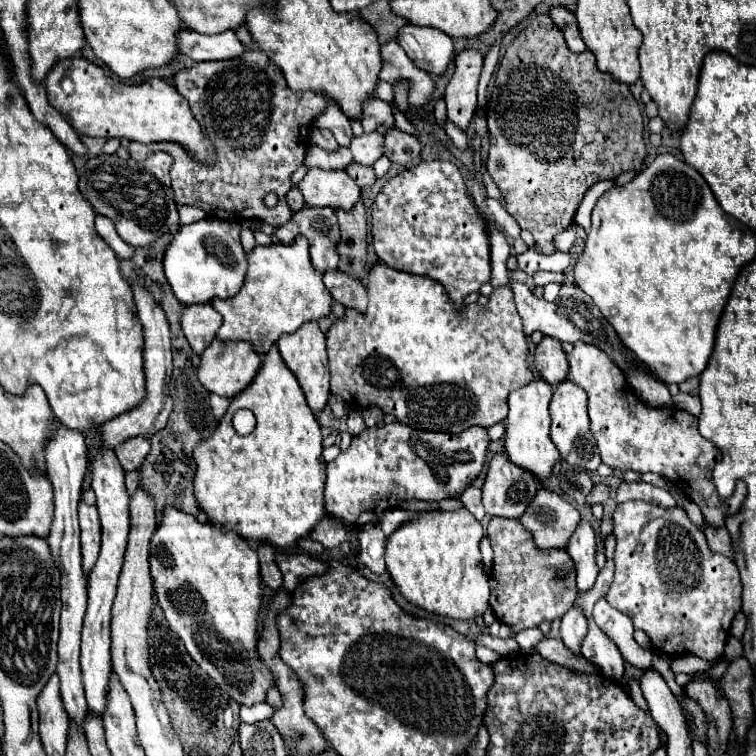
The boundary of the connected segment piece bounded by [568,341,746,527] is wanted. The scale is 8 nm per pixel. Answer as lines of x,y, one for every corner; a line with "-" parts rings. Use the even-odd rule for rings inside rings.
578,341
572,349
572,353
568,353
568,363
570,363
570,373
568,373
568,379
576,385
580,385
586,393
588,393
588,415
590,415
590,421
592,421
592,435
598,443
598,449
600,449
600,455
602,455
602,461
614,469
620,469
620,471
638,471
638,473
648,473
648,471
654,471
658,475
674,475
676,479
676,485
682,485
682,493
694,501
700,509
702,509
702,515
716,527
722,527
724,525
724,519
728,513
734,513
740,509
744,497
746,497
746,485
740,481
736,485
736,491
730,499
726,499
724,503
720,501
718,493
716,493
716,487
712,483
712,469
716,465
716,461
722,457
720,455
720,449
716,449
716,445
712,445
712,441
704,439
698,431
698,419
692,417
690,413
686,411
676,411
674,405
668,405
668,407
652,407
644,401
638,401
634,391
628,389
628,383
626,383
626,377
624,373
618,369
618,365
602,351
598,349
596,345
588,345
588,343
582,343

